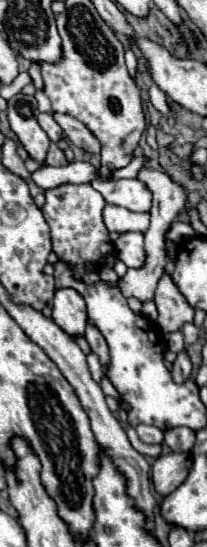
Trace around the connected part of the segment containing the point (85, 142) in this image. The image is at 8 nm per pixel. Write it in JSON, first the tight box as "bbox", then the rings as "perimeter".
{"bbox":[53,113,101,153],"perimeter":[[[53,113],[53,119],[59,123],[59,127],[63,129],[63,133],[69,137],[69,141],[81,149],[85,149],[87,153],[99,153],[101,145],[97,143],[97,139],[93,139],[93,133],[77,119],[63,115],[63,113]]]}

